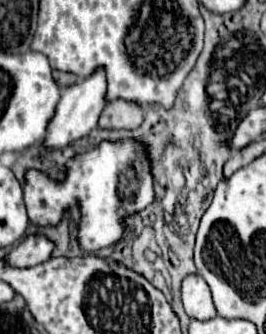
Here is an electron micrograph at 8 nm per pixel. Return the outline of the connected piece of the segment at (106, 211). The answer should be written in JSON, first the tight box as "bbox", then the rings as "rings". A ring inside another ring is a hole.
{"bbox":[24,139,154,251],"rings":[[[120,139],[120,141],[102,141],[92,151],[78,153],[74,159],[66,161],[66,175],[62,181],[50,179],[44,171],[28,169],[24,173],[24,203],[28,209],[30,223],[36,227],[56,227],[68,207],[78,205],[80,209],[80,221],[78,221],[78,245],[84,251],[100,251],[104,247],[110,247],[118,243],[124,235],[124,221],[130,215],[140,213],[154,201],[154,177],[150,175],[150,161],[146,147],[136,139]]]}

